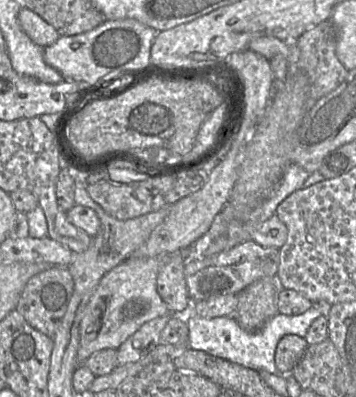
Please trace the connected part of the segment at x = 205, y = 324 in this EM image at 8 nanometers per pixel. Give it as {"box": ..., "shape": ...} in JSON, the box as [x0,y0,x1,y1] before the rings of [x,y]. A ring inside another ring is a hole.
{"box":[183,305,324,374],"shape":[[[315,305],[300,315],[277,314],[255,332],[244,330],[233,316],[212,319],[202,318],[194,314],[183,316],[185,316],[189,328],[188,348],[206,352],[256,371],[265,370],[272,374],[279,374],[275,365],[275,351],[279,340],[286,335],[305,337],[311,324],[323,314],[324,309]]]}

